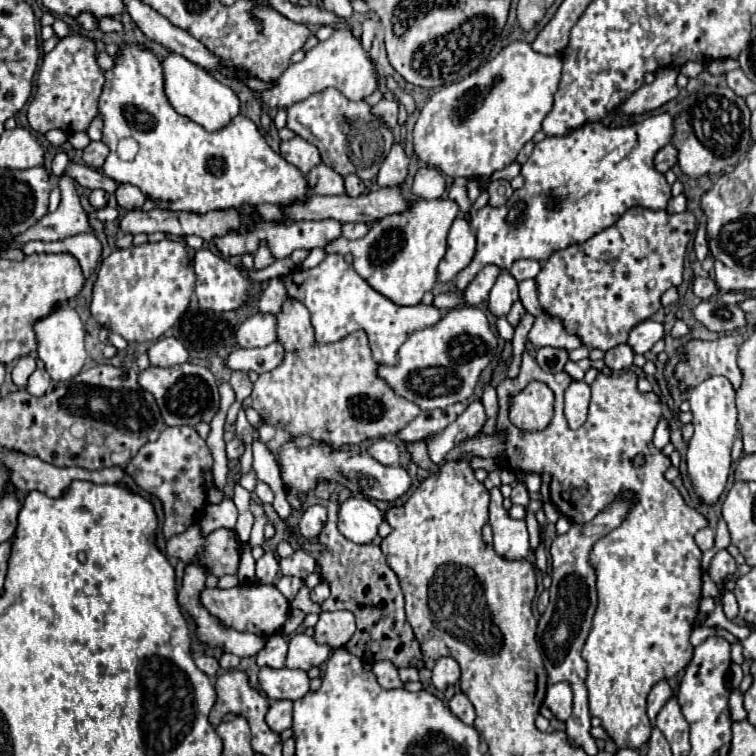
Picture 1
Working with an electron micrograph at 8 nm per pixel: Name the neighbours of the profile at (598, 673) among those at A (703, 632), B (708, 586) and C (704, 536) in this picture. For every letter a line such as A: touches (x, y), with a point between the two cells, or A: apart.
A: touches (689, 638)
B: touches (701, 584)
C: touches (695, 540)

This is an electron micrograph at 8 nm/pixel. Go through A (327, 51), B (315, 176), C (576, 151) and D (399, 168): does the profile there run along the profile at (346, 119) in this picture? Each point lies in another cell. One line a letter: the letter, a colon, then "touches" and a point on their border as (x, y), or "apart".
A: touches (323, 90)
B: touches (332, 168)
C: apart
D: touches (383, 160)

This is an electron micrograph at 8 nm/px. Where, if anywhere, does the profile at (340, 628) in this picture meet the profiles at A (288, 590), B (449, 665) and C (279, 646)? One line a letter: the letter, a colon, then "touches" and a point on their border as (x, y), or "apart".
A: apart
B: apart
C: apart

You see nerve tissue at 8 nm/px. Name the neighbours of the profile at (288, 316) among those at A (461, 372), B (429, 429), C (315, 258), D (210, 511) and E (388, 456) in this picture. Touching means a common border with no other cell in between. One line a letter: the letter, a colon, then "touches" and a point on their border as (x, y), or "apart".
A: touches (394, 391)
B: touches (408, 423)
C: apart
D: apart
E: touches (382, 437)

